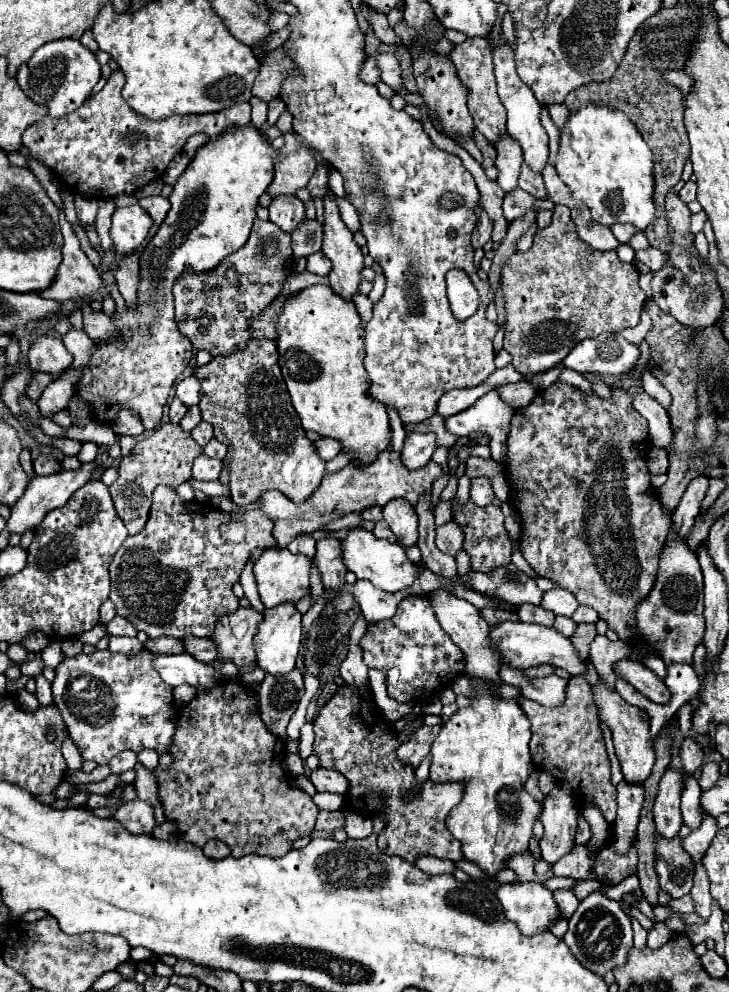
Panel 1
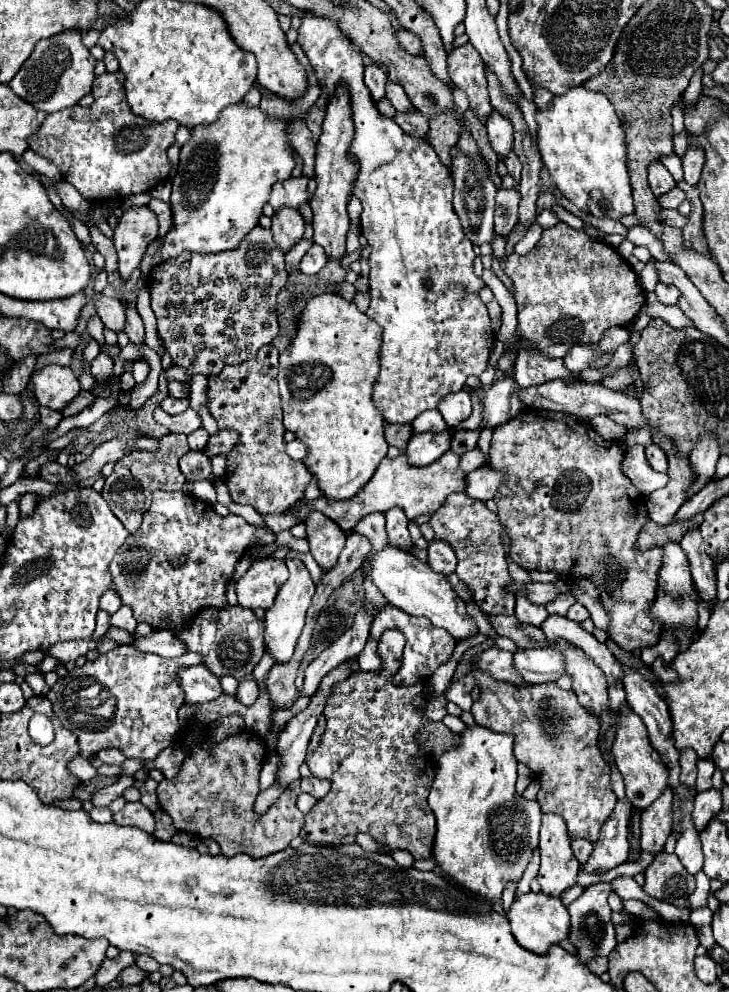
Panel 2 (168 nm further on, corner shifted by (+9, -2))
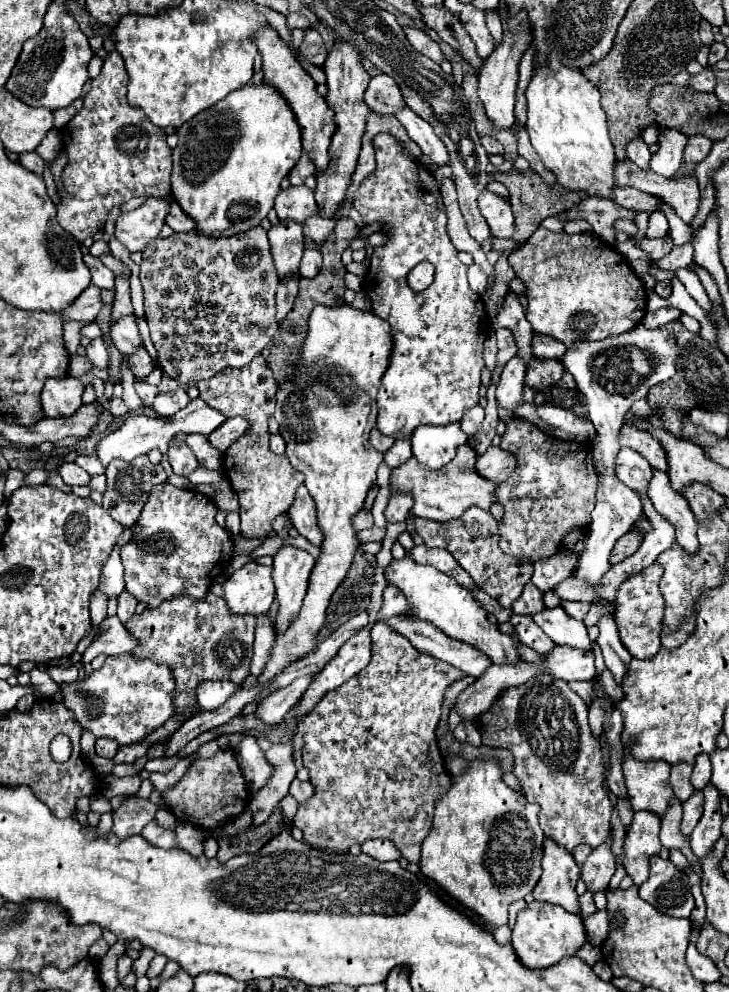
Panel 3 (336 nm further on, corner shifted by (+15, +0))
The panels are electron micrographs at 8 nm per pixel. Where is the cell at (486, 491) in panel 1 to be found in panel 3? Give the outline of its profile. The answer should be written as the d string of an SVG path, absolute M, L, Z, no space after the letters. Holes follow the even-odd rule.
M491 446L483 456L477 458L475 470L485 480L491 480L493 484L501 484L515 470L515 456L505 452L505 450L501 450L501 448L497 448L497 446Z

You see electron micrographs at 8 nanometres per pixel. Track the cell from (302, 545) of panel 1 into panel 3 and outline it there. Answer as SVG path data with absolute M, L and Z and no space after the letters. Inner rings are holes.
M281 546L281 550L273 556L273 582L277 590L275 600L279 604L273 628L277 634L283 634L297 618L301 602L307 594L313 566L315 558L307 550L295 546Z

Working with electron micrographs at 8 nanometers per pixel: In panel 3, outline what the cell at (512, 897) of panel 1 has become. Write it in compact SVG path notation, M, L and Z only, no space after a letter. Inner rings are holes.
M535 900L517 914L511 944L515 954L527 968L547 968L551 964L557 964L565 956L573 956L585 940L587 938L585 938L583 920L577 914L565 912L565 908L561 906Z

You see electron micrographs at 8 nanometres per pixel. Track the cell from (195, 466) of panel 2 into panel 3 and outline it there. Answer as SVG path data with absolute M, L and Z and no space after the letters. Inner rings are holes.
M177 436L177 438L171 440L167 458L169 458L169 464L171 464L173 472L179 474L179 476L187 476L187 474L191 474L193 470L199 468L199 462L197 462L193 450L185 444L183 436Z

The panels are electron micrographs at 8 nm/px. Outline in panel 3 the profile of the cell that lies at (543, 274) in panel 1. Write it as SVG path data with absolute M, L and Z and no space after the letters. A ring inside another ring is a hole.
M537 228L535 234L509 256L509 264L515 276L525 282L525 316L531 322L533 330L541 336L551 336L563 342L567 348L573 348L579 342L597 342L619 336L621 332L635 328L647 312L645 286L641 278L629 268L623 254L619 254L613 246L605 244L605 240L601 240L599 236L593 236L593 232L565 234Z

